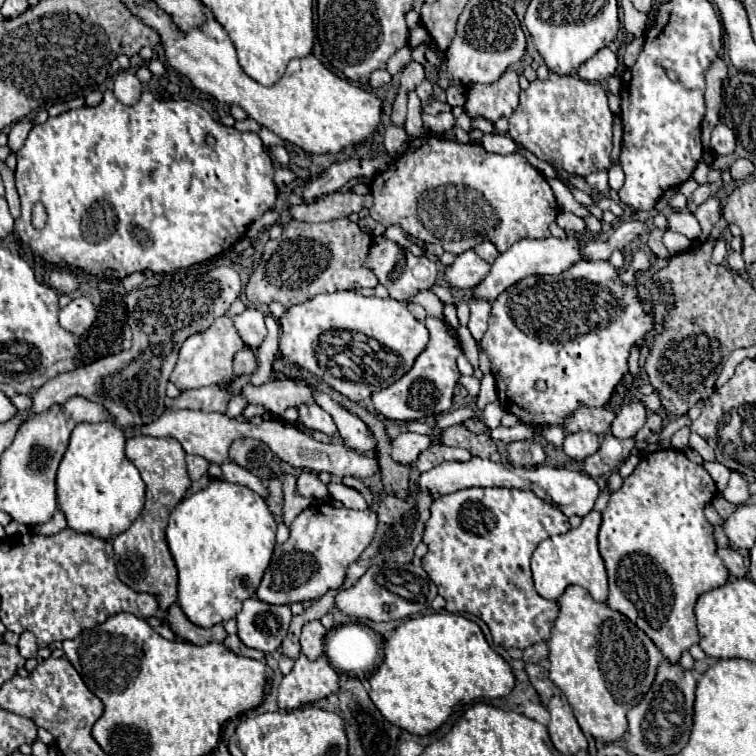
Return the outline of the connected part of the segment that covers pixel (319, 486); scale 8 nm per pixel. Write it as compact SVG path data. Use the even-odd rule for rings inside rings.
M310 470L300 472L300 476L296 480L296 494L306 496L306 498L312 496L312 498L318 498L318 500L326 500L330 496L326 484L322 484L318 474L310 472Z

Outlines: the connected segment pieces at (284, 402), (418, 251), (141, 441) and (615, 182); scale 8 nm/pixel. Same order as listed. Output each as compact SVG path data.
M270 380L262 384L260 388L256 386L244 386L242 392L248 398L248 404L262 404L268 412L280 416L286 408L290 406L300 406L300 404L312 404L312 388L304 382L296 380Z
M398 224L388 226L388 228L386 228L386 232L384 232L382 236L384 236L384 238L388 238L390 242L394 242L394 244L398 244L398 246L402 246L402 248L406 248L406 250L414 252L414 256L424 256L424 250L422 250L418 244L414 244Z
M132 436L126 440L126 458L140 470L142 474L142 480L146 484L146 506L142 510L142 514L134 520L134 524L118 534L114 540L112 540L112 546L114 546L114 560L116 560L116 572L118 572L118 578L128 586L132 588L134 592L146 592L146 594L152 594L156 596L158 604L162 610L166 610L168 606L172 606L176 602L176 596L178 596L178 576L176 576L176 564L174 564L174 558L168 550L168 542L166 542L166 524L168 524L168 514L174 510L174 506L184 498L186 490L190 488L192 480L188 478L188 472L186 472L186 454L180 446L178 440L174 438L152 438L152 436Z
M612 164L610 172L608 172L608 178L610 178L610 188L612 190L618 190L624 184L624 172L622 172L620 164Z

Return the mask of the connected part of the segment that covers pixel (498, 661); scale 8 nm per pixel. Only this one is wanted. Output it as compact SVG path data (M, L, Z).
M460 614L408 618L386 640L384 662L370 678L370 698L394 726L416 736L440 728L450 714L474 700L502 698L514 688L510 664L486 642L480 626Z

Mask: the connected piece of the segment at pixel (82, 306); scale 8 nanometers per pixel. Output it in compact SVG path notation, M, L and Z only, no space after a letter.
M76 296L68 306L64 306L58 314L60 318L60 326L68 332L72 332L74 336L82 336L96 320L96 308L94 304L84 298L84 296Z

